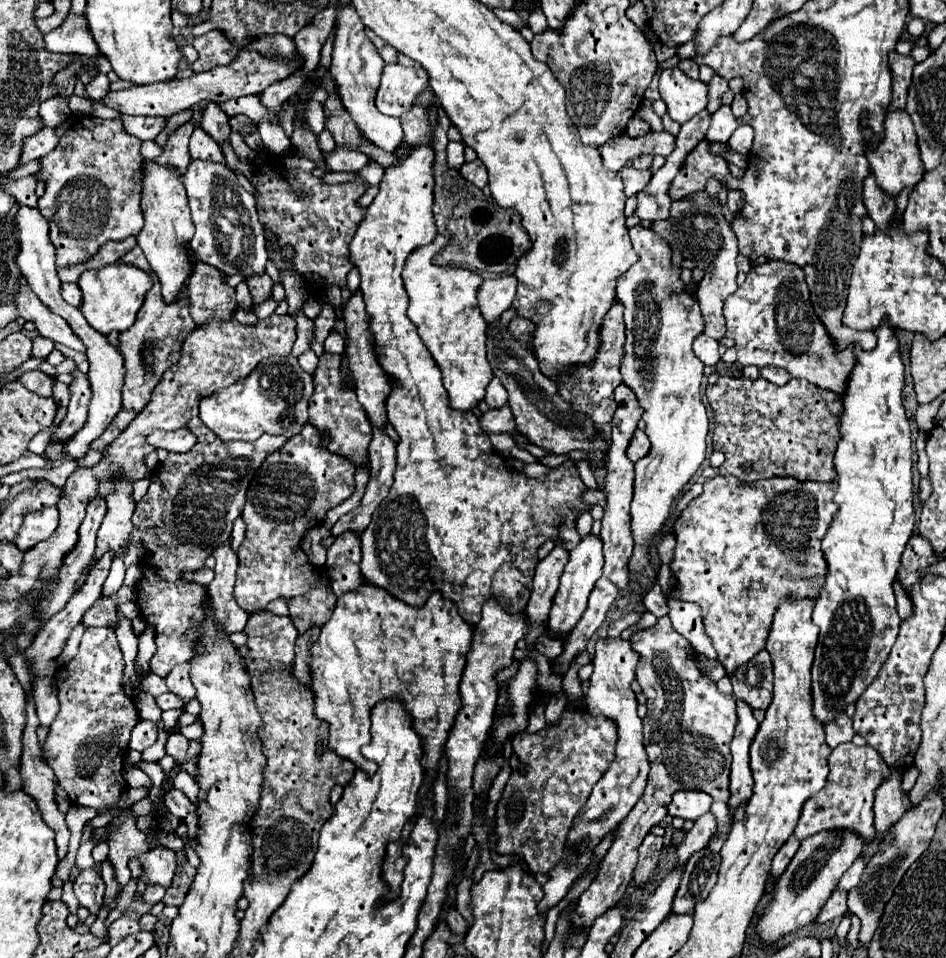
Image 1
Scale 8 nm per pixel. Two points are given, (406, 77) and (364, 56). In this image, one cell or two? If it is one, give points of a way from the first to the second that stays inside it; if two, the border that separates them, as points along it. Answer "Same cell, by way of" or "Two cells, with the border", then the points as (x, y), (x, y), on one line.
Two cells, with the border (386, 65), (382, 71), (380, 86), (375, 98), (375, 106), (385, 116), (399, 117)

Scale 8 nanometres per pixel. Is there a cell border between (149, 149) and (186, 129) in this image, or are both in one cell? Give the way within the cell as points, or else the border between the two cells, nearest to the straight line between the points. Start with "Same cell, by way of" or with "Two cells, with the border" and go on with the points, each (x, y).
Two cells, with the border (154, 160), (155, 158), (159, 158), (159, 156), (163, 154), (163, 150), (165, 150), (164, 148)

